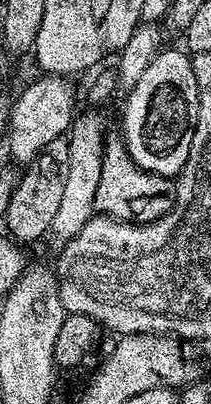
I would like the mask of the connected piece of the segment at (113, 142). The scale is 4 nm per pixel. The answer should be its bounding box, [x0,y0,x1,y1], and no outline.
[95,138,177,223]

